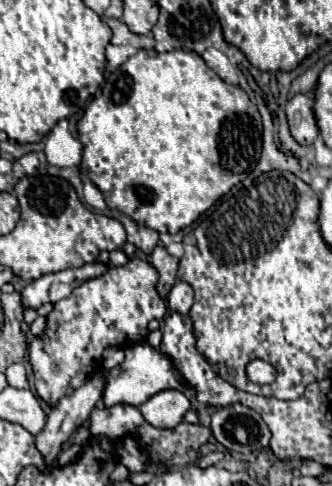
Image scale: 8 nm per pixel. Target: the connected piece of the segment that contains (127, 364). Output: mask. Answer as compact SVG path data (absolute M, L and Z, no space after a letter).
M140 342L134 346L126 348L126 358L120 366L108 370L108 378L106 378L106 392L104 392L104 404L106 406L114 406L114 404L130 404L140 408L148 398L152 398L152 394L158 394L160 390L186 390L186 382L184 376L176 370L172 358L168 358L166 354L162 354L160 350L152 348L148 342Z

